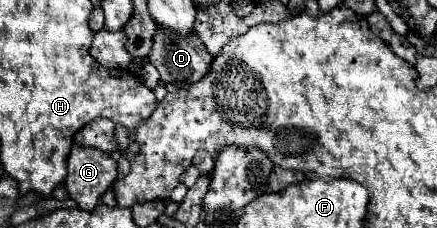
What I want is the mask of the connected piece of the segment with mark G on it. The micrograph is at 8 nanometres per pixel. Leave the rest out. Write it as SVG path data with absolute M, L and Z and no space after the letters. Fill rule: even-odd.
M73 144L67 156L65 188L83 210L91 212L97 206L99 196L115 182L115 178L117 164L109 154Z

